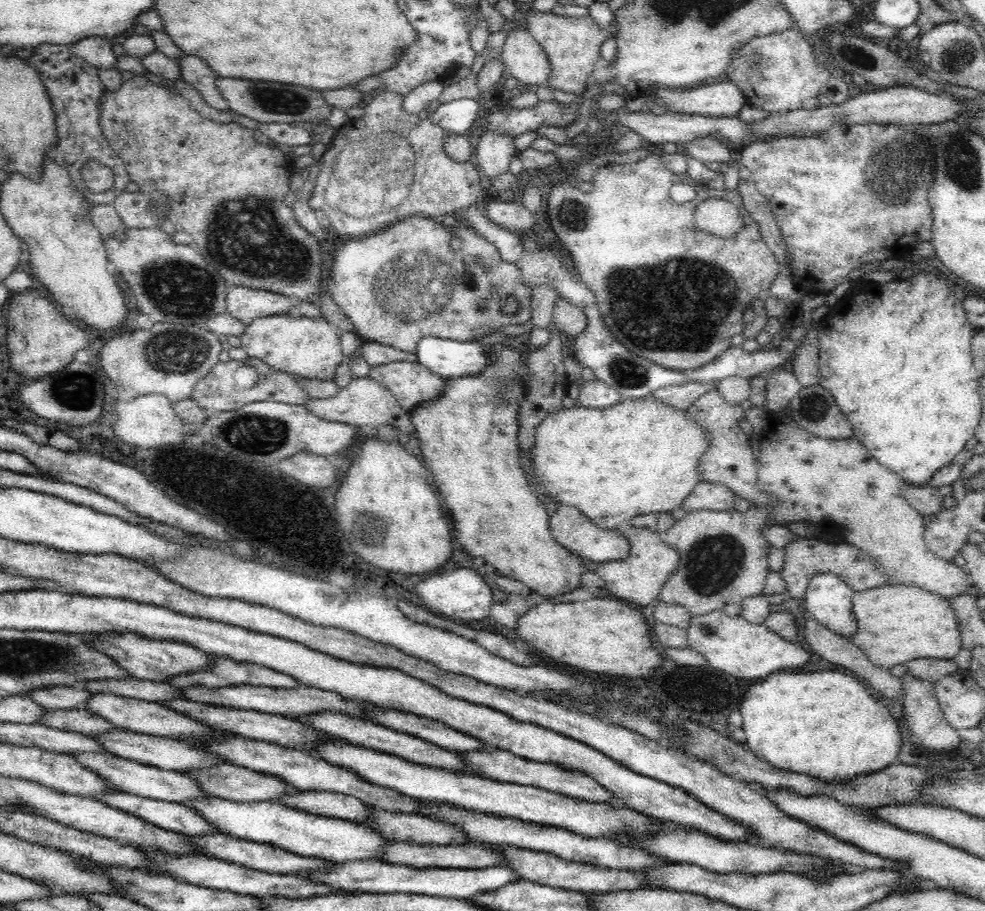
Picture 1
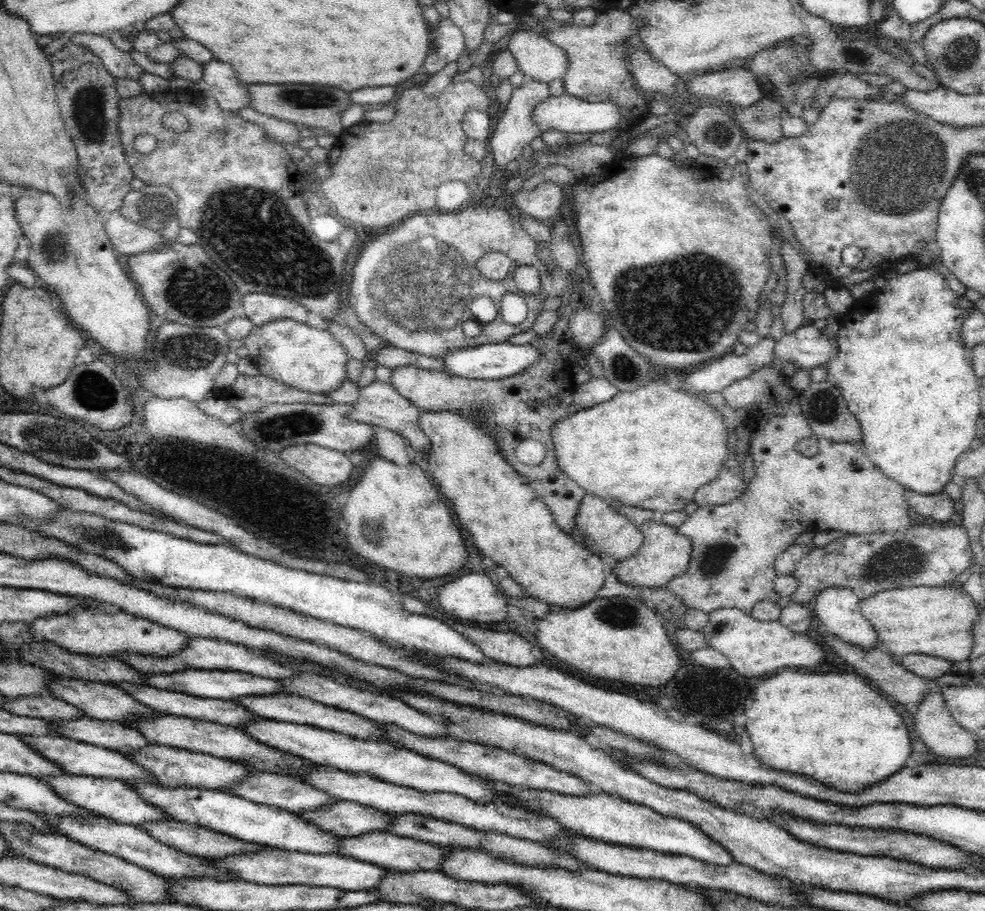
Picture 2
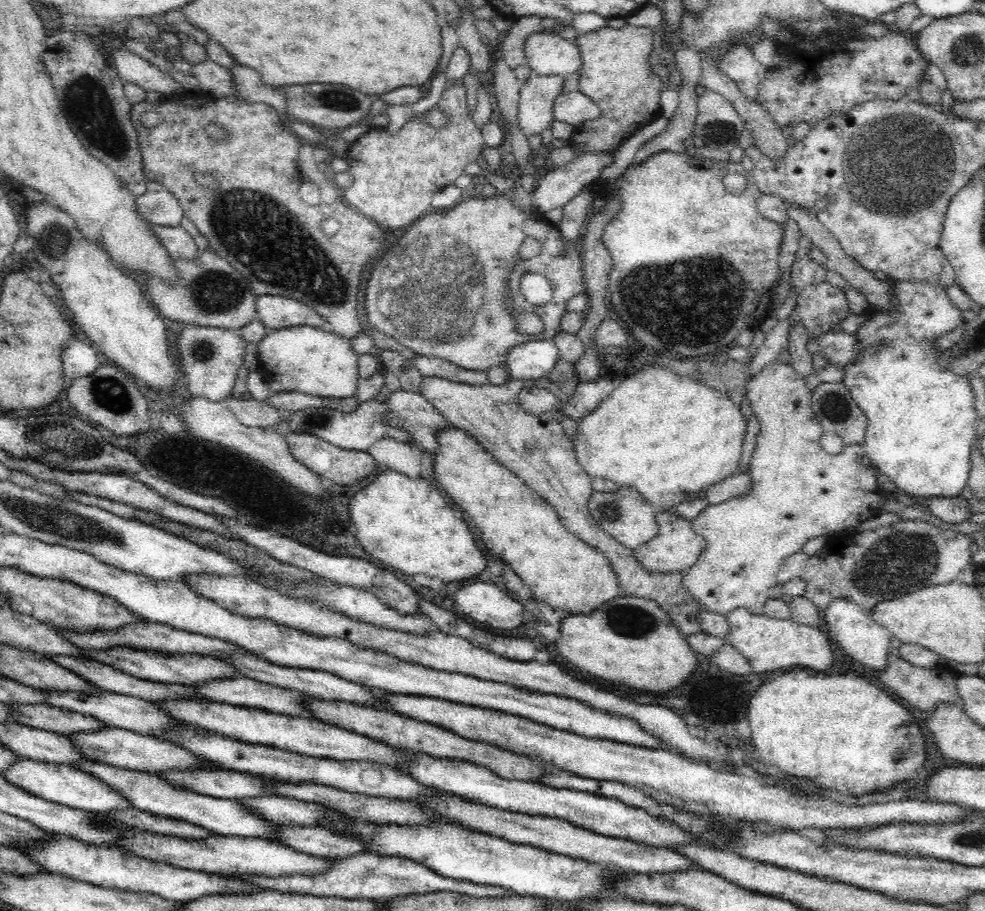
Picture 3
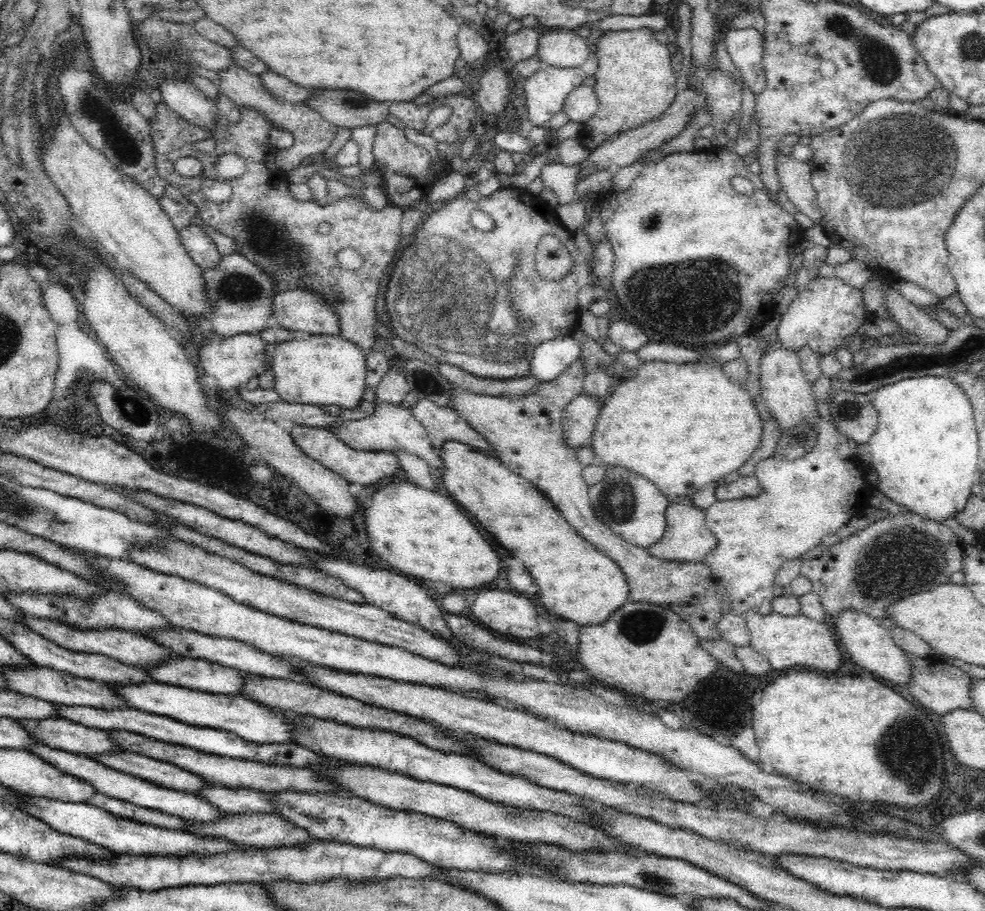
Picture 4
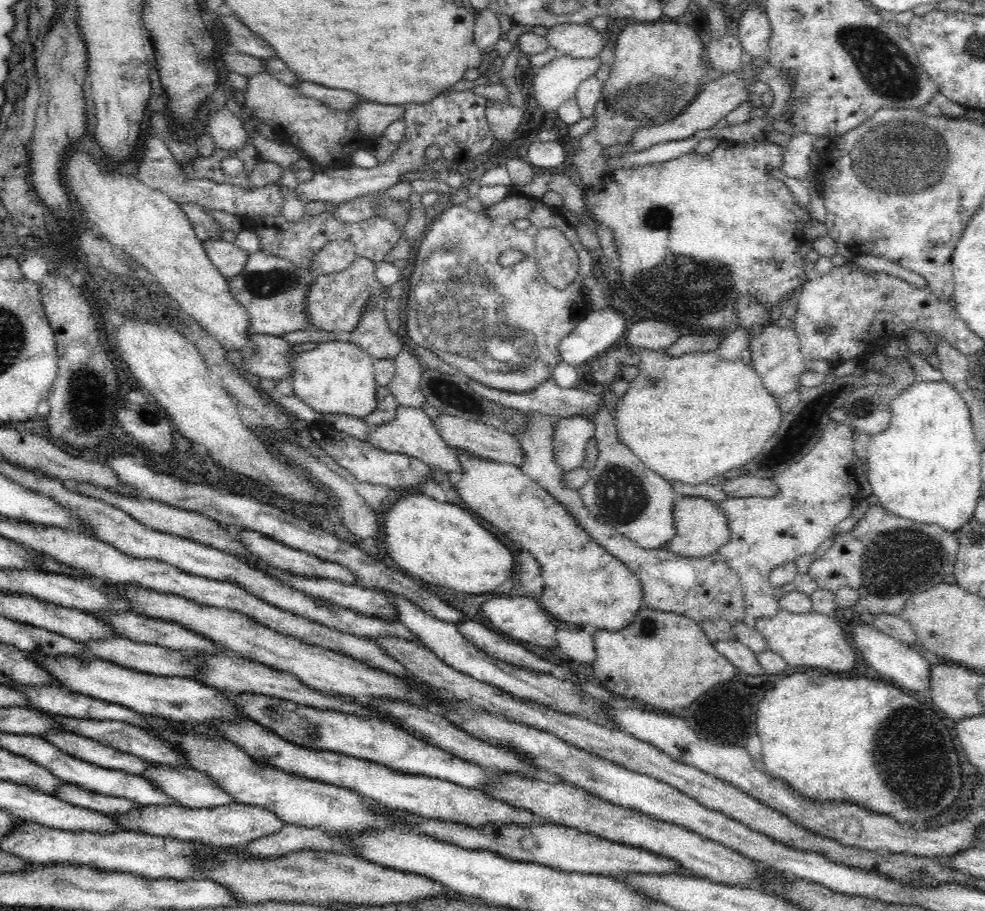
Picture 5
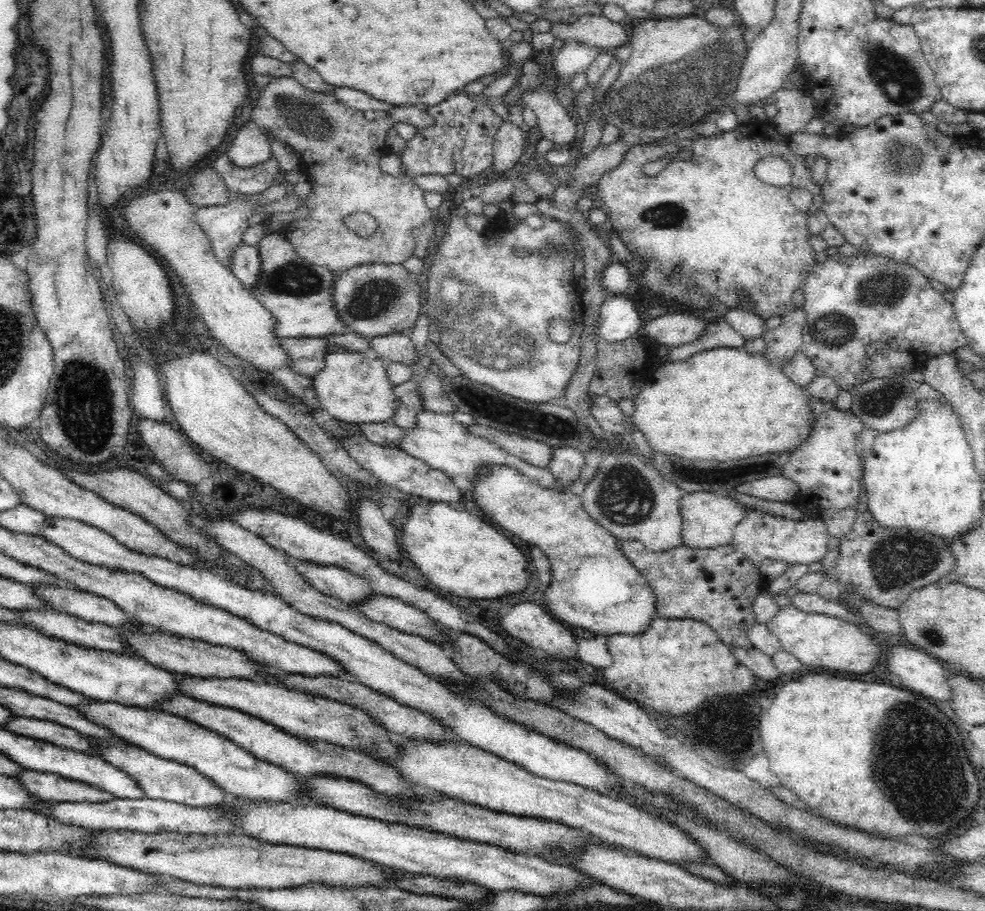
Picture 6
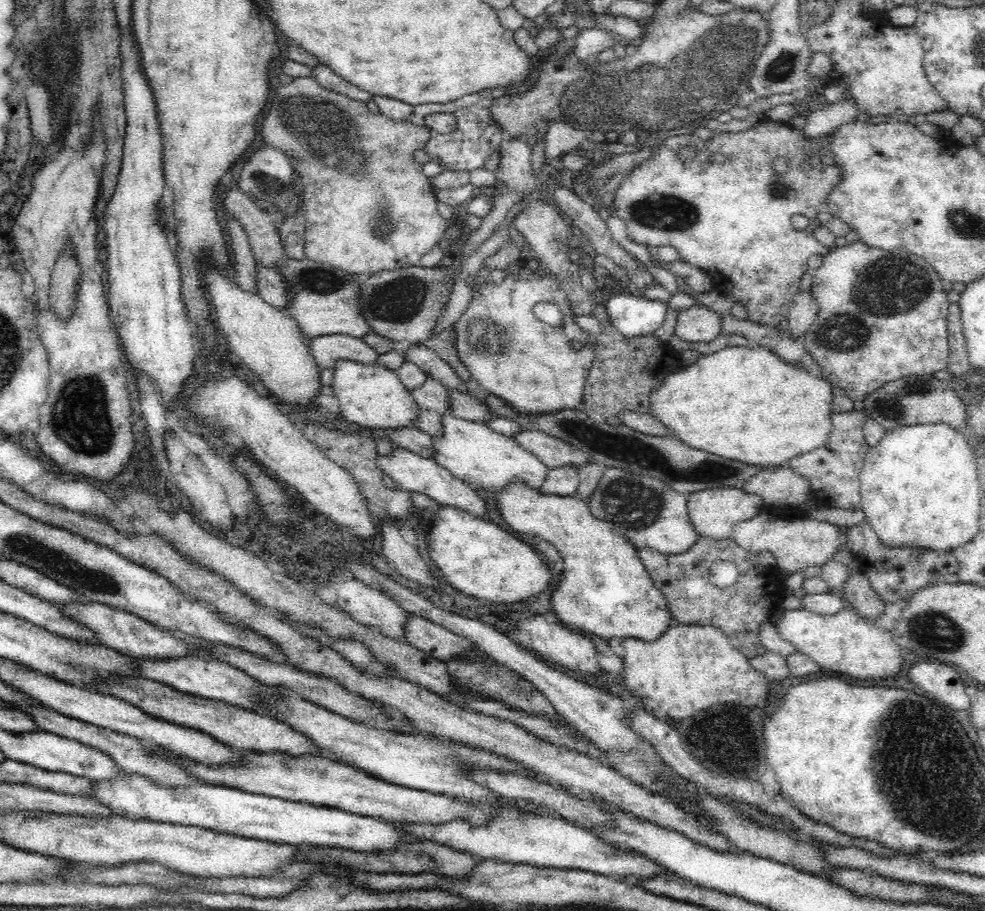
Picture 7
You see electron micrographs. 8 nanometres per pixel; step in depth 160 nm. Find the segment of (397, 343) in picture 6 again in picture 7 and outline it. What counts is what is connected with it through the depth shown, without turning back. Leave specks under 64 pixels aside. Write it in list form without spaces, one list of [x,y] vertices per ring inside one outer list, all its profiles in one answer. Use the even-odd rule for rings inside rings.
[[[423,343],[409,345],[402,351],[402,355],[404,362],[416,364],[420,370],[439,380],[446,388],[460,392],[466,391],[466,383],[462,379],[458,379],[456,371]]]

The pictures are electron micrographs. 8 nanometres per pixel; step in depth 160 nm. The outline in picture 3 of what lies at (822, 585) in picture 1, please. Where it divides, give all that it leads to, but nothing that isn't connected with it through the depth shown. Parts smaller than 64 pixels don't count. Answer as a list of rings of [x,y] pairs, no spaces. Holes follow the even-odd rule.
[[[834,598],[826,608],[821,611],[820,625],[826,631],[830,640],[850,654],[853,660],[858,660],[866,670],[882,670],[886,668],[886,656],[893,652],[890,648],[890,632],[881,624],[870,618],[854,601],[848,598]]]

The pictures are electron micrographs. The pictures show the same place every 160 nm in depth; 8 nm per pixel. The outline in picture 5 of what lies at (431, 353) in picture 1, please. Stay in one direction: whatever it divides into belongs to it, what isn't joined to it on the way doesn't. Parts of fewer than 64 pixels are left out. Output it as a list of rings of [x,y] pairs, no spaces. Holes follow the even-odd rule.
[[[608,306],[601,312],[588,311],[583,319],[558,342],[560,363],[578,366],[621,342],[626,332],[624,316]]]

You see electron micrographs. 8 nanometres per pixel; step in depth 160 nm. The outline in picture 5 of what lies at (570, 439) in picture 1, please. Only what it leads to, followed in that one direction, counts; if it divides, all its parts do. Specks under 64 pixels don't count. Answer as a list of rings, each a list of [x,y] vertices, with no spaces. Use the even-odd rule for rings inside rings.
[[[639,349],[641,358],[640,364],[637,366],[638,374],[630,382],[628,389],[623,396],[618,398],[616,402],[615,412],[613,415],[614,429],[618,433],[618,439],[622,445],[626,445],[626,449],[630,449],[630,453],[646,464],[646,468],[654,470],[656,474],[660,474],[666,480],[678,480],[684,485],[697,486],[709,482],[712,478],[718,477],[733,468],[743,468],[746,462],[750,462],[754,456],[758,456],[764,448],[764,442],[778,430],[782,413],[776,405],[778,397],[770,394],[768,389],[762,384],[762,379],[758,376],[753,365],[744,363],[741,359],[730,361],[723,358],[718,350],[708,352],[686,353],[680,356],[670,356],[662,351],[650,349]]]

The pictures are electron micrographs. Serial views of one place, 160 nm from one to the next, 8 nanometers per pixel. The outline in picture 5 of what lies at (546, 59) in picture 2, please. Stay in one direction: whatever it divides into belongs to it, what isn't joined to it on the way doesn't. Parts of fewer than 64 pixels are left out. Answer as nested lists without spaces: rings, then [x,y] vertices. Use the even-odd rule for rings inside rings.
[[[588,23],[558,24],[548,29],[545,38],[558,56],[591,58],[599,55],[609,35],[607,31],[596,31]]]

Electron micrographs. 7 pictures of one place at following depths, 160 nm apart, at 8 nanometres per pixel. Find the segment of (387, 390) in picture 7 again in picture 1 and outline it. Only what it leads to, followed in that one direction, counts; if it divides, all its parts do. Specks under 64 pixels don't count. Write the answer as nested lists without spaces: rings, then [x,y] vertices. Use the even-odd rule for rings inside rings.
[[[273,314],[258,317],[245,325],[240,338],[241,347],[247,356],[259,358],[274,370],[286,372],[293,377],[330,380],[336,366],[346,359],[340,347],[340,333],[322,315],[320,318],[294,318],[289,314]]]

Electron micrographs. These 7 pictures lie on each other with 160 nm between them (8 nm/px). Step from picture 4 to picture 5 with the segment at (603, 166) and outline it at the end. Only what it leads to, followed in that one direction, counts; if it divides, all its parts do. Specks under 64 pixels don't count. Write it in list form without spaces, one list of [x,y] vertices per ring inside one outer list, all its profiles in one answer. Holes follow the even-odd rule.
[[[729,74],[724,76],[712,77],[706,80],[698,88],[698,92],[694,94],[692,102],[688,102],[688,106],[678,114],[672,121],[663,123],[662,125],[646,125],[641,128],[636,128],[632,132],[632,138],[628,145],[632,152],[640,152],[646,150],[659,142],[670,142],[670,140],[684,140],[692,136],[698,130],[712,128],[721,119],[725,119],[730,110],[734,110],[740,102],[749,101],[751,98],[744,90],[744,82],[738,79],[738,75]]]

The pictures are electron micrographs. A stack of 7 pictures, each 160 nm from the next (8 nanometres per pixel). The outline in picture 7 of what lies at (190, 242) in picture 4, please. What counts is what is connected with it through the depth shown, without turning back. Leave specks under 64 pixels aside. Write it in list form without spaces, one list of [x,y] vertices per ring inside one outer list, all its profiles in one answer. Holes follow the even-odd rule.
[[[256,265],[256,293],[268,304],[275,306],[282,311],[286,308],[288,300],[290,300],[290,289],[286,285],[286,281],[282,279],[282,275],[276,269]]]

